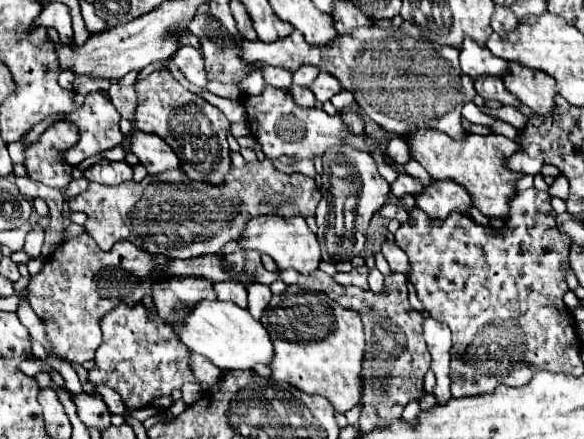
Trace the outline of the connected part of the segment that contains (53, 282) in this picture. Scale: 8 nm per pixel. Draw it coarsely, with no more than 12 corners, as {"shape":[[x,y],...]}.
{"shape":[[82,232],[30,278],[58,356],[94,360],[100,320],[170,260]]}

